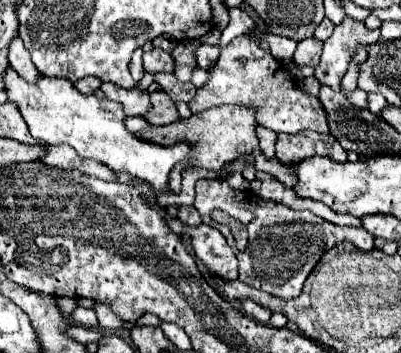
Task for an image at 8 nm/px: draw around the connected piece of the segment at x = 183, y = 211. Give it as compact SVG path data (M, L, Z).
M178 206L178 220L182 224L188 224L188 226L202 224L202 218L194 206Z

